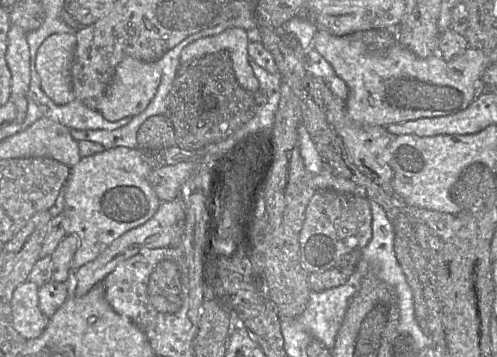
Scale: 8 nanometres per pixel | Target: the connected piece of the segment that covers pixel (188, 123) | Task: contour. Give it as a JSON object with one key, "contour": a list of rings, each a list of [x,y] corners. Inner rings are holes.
{"contour":[[[226,51],[208,54],[179,69],[169,93],[166,116],[174,129],[176,145],[198,150],[218,143],[248,122],[267,101],[264,91],[248,91],[240,86]]]}

